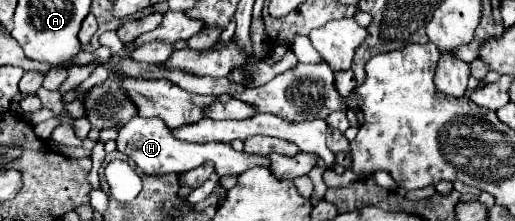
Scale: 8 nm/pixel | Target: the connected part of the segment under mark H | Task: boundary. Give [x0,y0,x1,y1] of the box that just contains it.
[118,117,270,175]

